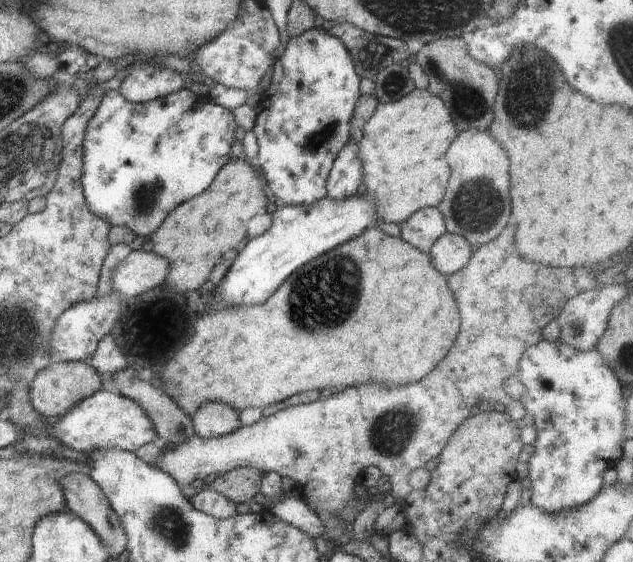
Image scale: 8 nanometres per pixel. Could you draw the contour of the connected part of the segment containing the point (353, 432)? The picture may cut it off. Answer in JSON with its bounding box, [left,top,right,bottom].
[153,226,601,542]

